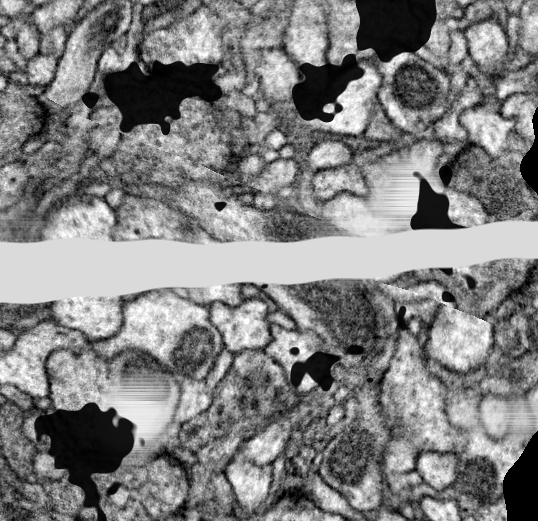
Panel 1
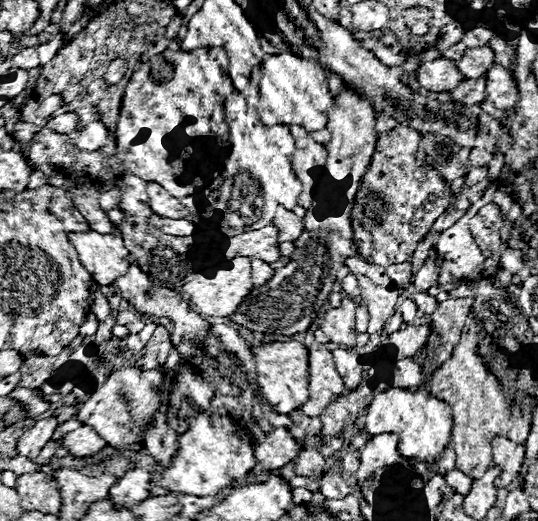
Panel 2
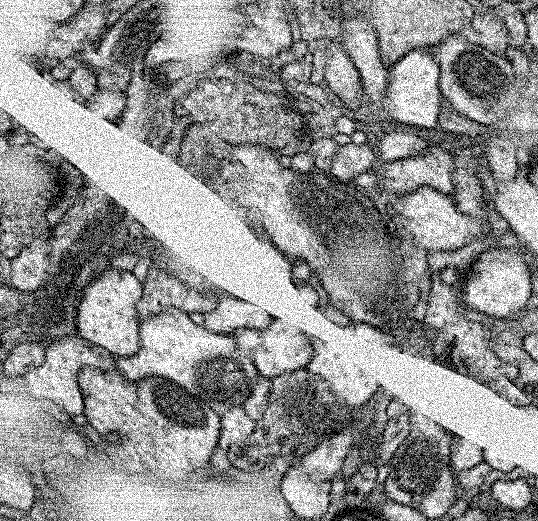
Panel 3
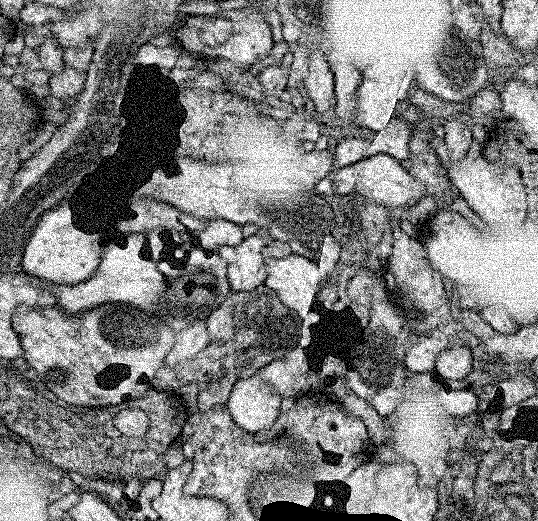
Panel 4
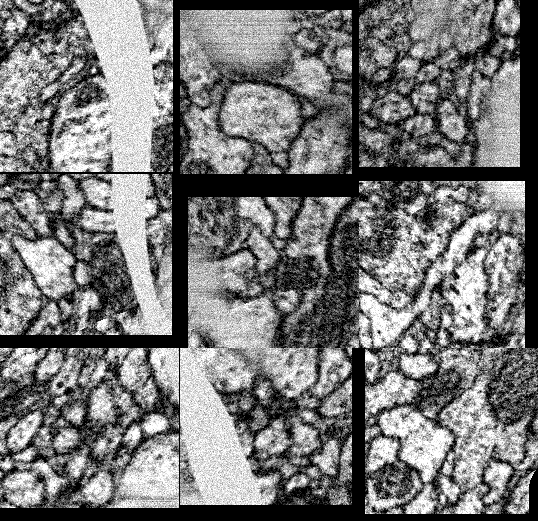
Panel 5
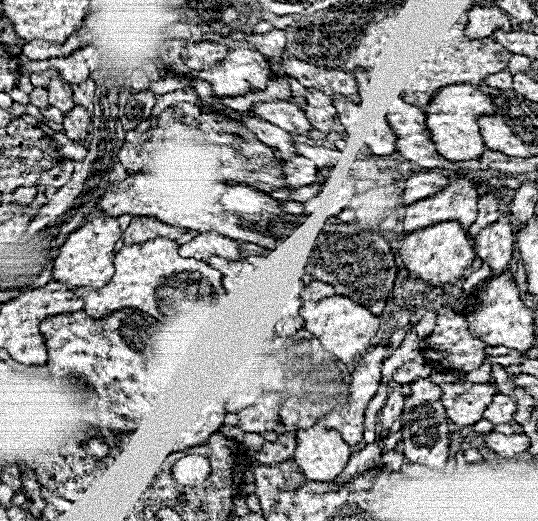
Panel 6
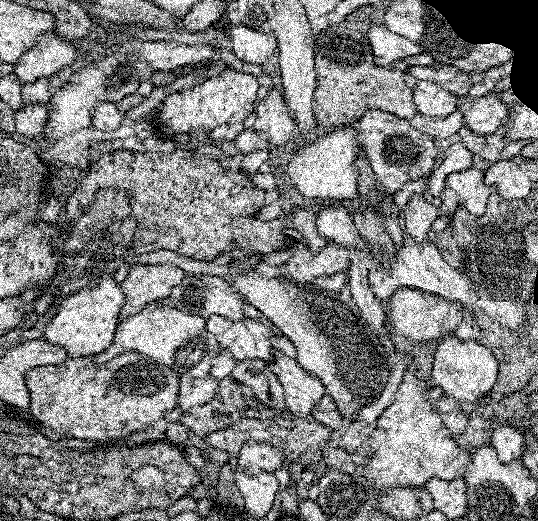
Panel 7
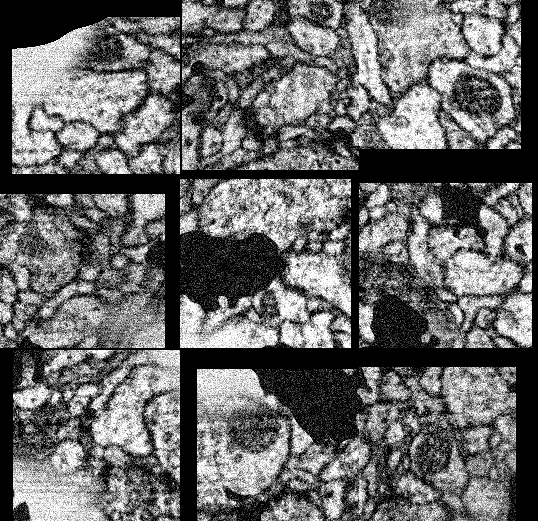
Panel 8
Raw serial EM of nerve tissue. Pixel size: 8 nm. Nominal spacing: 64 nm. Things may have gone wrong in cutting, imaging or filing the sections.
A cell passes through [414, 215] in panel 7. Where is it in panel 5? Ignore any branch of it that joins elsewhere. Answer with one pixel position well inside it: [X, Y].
[304, 441]

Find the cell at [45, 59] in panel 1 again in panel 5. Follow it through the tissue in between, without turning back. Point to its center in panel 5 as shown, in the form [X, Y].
[392, 109]

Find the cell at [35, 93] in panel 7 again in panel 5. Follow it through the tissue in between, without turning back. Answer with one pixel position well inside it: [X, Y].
[418, 126]

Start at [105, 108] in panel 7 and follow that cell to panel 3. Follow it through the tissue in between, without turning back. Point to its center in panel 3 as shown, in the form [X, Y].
[163, 53]

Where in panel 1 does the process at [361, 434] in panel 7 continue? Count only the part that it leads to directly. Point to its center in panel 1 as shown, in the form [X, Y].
[355, 413]

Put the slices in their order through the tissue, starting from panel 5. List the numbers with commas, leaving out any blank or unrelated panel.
5, 2, 6, 4, 3, 1, 8, 7

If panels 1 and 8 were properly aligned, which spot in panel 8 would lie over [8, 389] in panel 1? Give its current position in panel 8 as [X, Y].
[112, 454]

